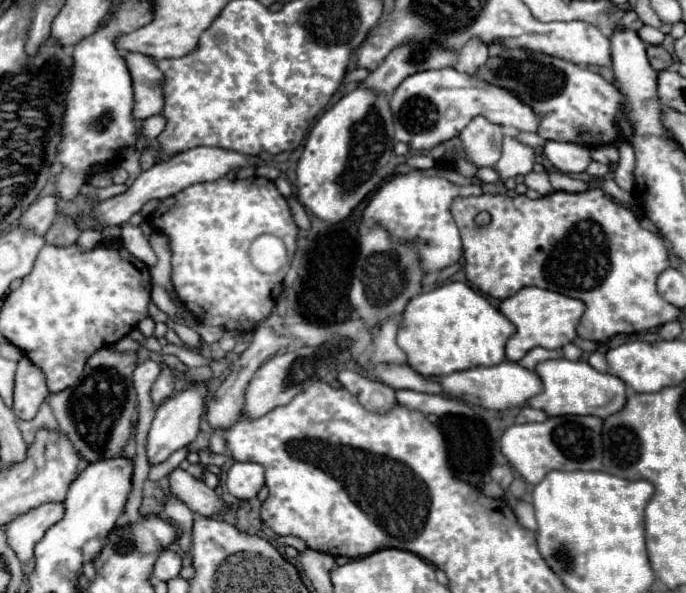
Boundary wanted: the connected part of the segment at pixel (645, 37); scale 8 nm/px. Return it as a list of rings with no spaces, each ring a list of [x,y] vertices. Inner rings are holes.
[[[644,25],[640,31],[638,31],[640,39],[646,43],[646,45],[660,45],[664,41],[664,33],[660,29],[654,29],[650,25]]]

